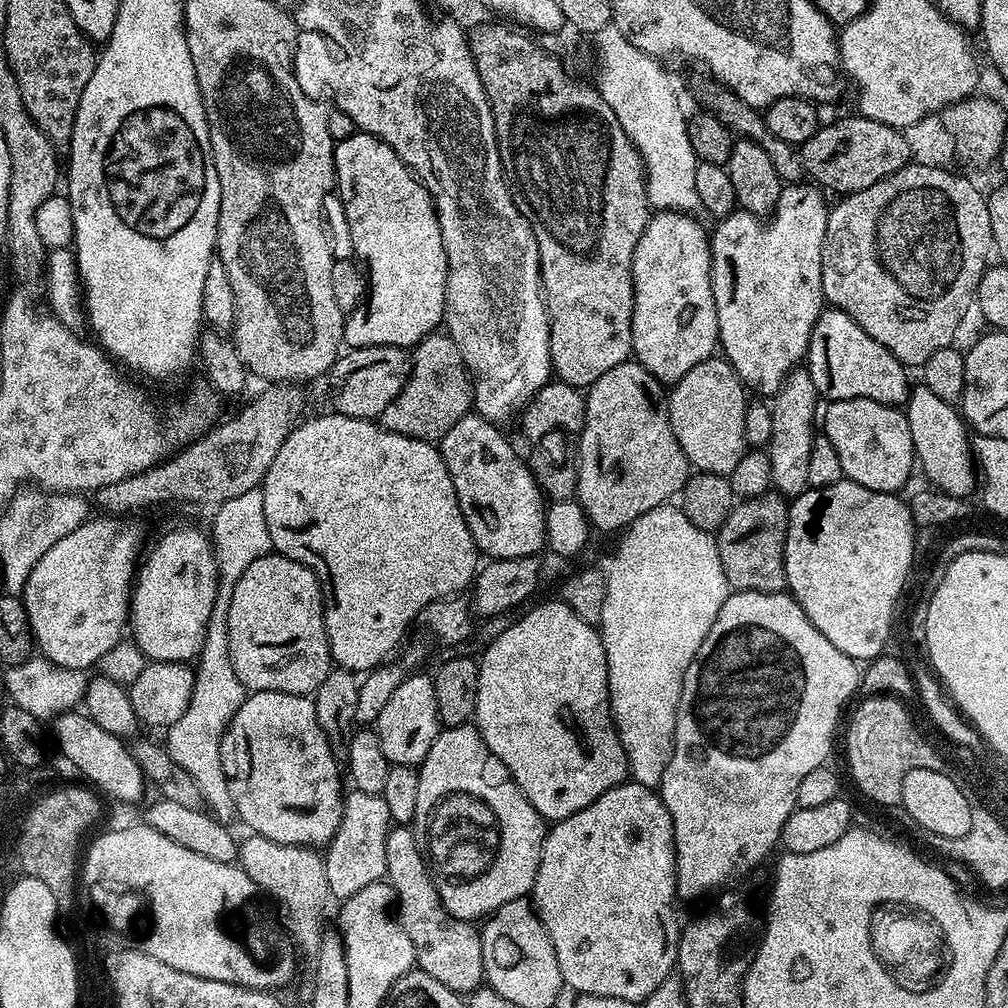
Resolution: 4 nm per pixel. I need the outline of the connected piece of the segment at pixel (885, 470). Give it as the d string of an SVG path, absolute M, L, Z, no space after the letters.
M870 398L833 400L827 407L822 412L822 434L834 446L838 462L842 462L844 479L858 482L866 490L899 493L899 488L912 476L912 464L914 468L917 463L907 411Z

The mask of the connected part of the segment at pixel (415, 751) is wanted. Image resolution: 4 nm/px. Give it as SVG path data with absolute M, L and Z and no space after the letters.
M405 675L402 686L390 694L390 702L378 714L374 731L380 739L382 754L386 754L389 765L410 764L418 766L430 754L430 746L434 746L436 735L442 731L438 702L434 698L434 679L428 676Z

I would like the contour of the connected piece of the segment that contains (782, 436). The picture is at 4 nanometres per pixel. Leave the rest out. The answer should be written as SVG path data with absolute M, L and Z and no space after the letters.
M804 368L793 369L784 380L782 388L779 389L772 400L771 437L766 445L766 451L771 462L773 489L788 498L795 498L807 489L809 480L807 477L807 464L810 463L810 450L812 449L813 438L816 434L813 424L814 416L816 414L817 417L818 414L818 408L816 412L816 400L818 401L816 387L807 369Z

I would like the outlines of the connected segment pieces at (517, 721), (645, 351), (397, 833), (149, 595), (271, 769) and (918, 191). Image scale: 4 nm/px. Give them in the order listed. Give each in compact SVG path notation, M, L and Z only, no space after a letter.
M553 598L549 604L540 604L532 608L521 620L516 620L505 632L500 632L492 640L492 645L484 652L484 657L479 657L480 673L478 674L478 702L476 703L475 727L480 729L486 746L490 746L492 753L506 766L509 776L522 790L522 794L538 810L545 821L555 822L570 818L570 814L578 814L590 802L594 802L606 790L618 787L629 779L626 754L622 750L622 742L616 733L616 724L612 720L612 712L608 708L608 663L606 650L602 646L599 631L582 618L578 618L559 599Z
M657 211L649 215L648 225L638 238L632 259L632 285L634 286L634 314L632 315L632 356L661 385L679 382L686 370L694 370L698 362L707 360L717 351L720 331L718 314L714 306L714 290L710 282L712 246L709 233L704 232L695 215L686 212Z
M393 826L389 828L386 838L386 870L384 874L387 884L391 886L394 893L395 907L397 909L400 907L398 919L402 930L406 930L410 942L414 942L414 954L419 971L430 974L430 978L435 978L438 982L442 982L442 986L455 992L461 994L475 992L485 983L480 928L473 921L454 918L454 914L450 914L446 910L446 906L440 901L432 874L428 870L428 862L424 859L417 833L411 827Z
M180 524L162 533L156 545L147 549L132 585L130 636L149 661L188 664L199 657L217 583L216 553L205 529Z
M285 692L245 695L242 706L238 706L228 729L224 731L220 753L228 789L232 791L235 815L244 819L248 830L279 844L303 844L305 848L317 850L332 841L344 809L345 793L340 792L342 768L318 724L315 706L309 697Z
M909 162L904 168L898 169L896 173L874 182L872 186L845 195L837 199L837 204L831 205L828 221L826 222L826 238L822 246L822 290L824 299L831 307L842 310L874 338L874 342L882 342L894 358L898 358L905 366L923 366L926 358L934 354L937 350L953 347L956 331L960 328L960 323L964 320L964 315L968 311L973 311L976 291L980 285L980 279L984 273L986 265L989 263L988 255L991 257L994 252L992 243L992 231L990 230L990 210L985 193L979 192L970 181L964 176L955 176L947 167L928 166Z

